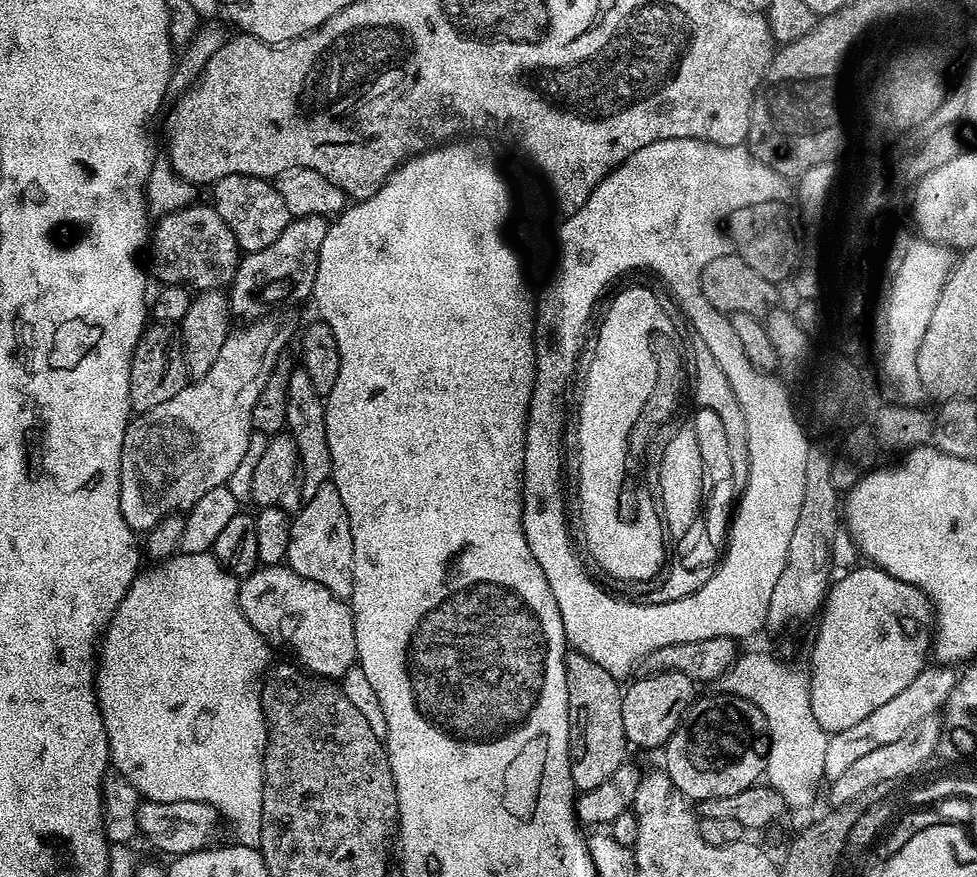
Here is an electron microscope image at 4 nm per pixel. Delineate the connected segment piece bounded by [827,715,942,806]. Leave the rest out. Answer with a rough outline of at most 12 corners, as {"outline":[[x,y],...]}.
{"outline":[[939,715],[870,750],[830,781],[828,804],[919,773],[940,744]]}

